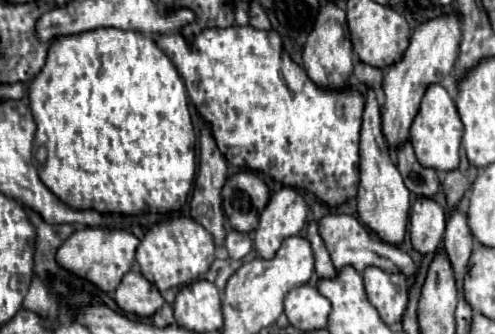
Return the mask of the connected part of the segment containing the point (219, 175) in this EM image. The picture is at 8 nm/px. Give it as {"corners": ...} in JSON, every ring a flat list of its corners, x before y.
{"corners":[[204,127,202,129,202,137,200,137,200,171,198,171,198,177,196,177,196,183,194,183,194,193,192,193,192,201,190,201,190,215,192,215,192,219,196,223,200,223,214,237,216,247,222,247,224,245,224,237,226,237,224,213,222,213,222,197,220,197,224,181,226,181,226,159,218,151,216,141,212,139,208,127]]}

